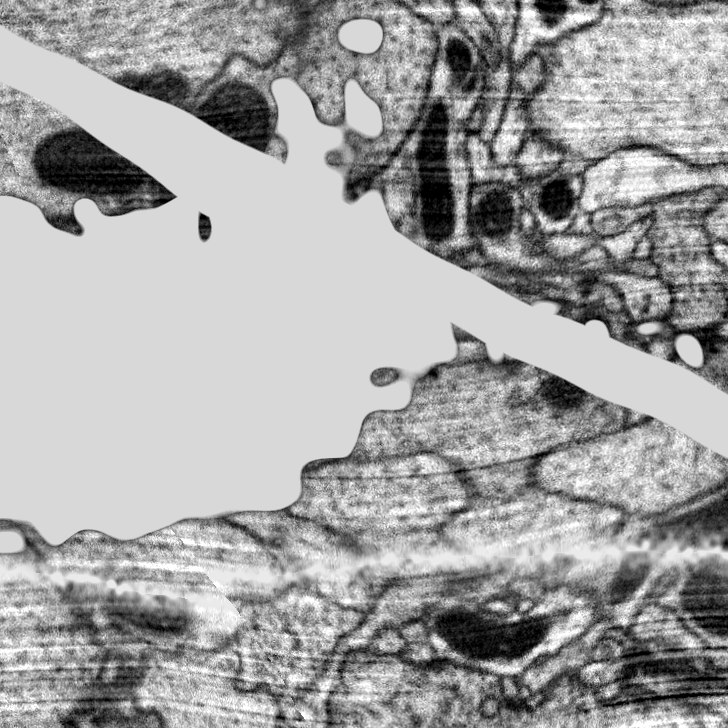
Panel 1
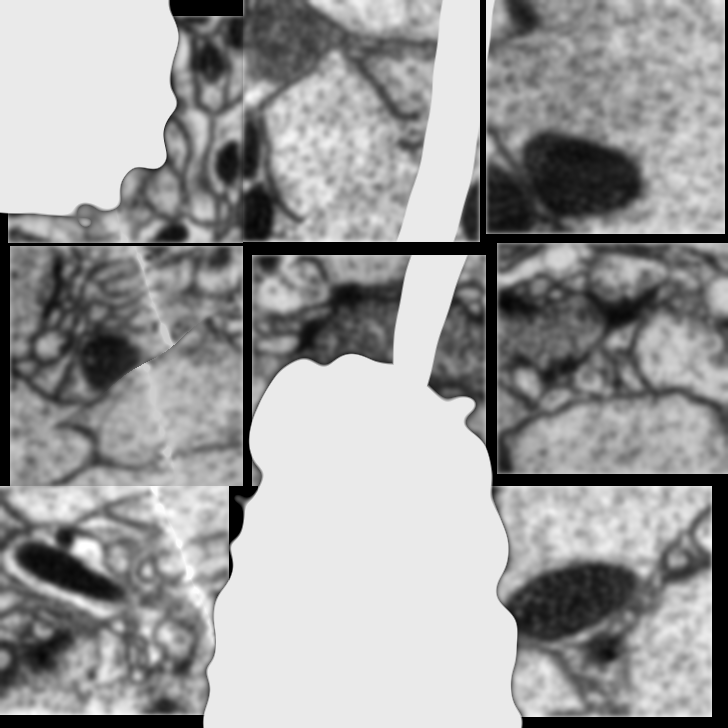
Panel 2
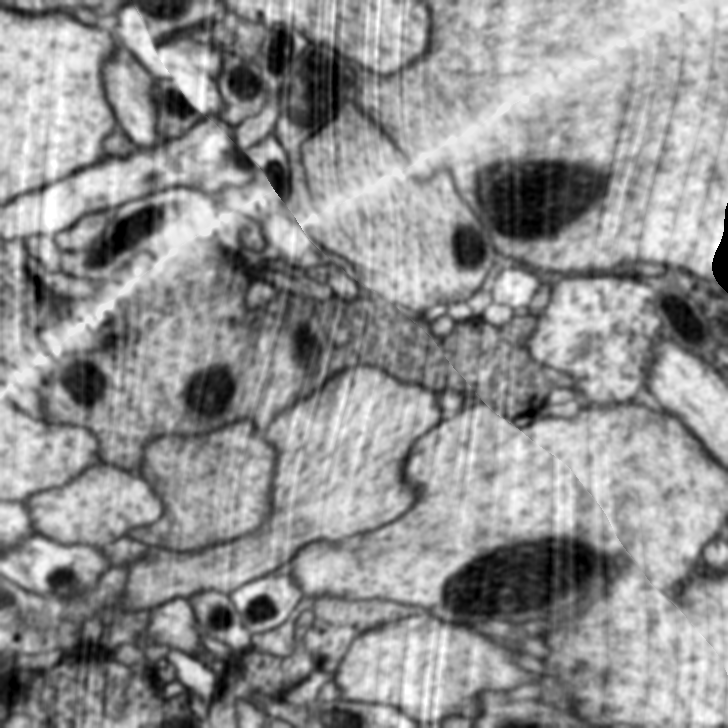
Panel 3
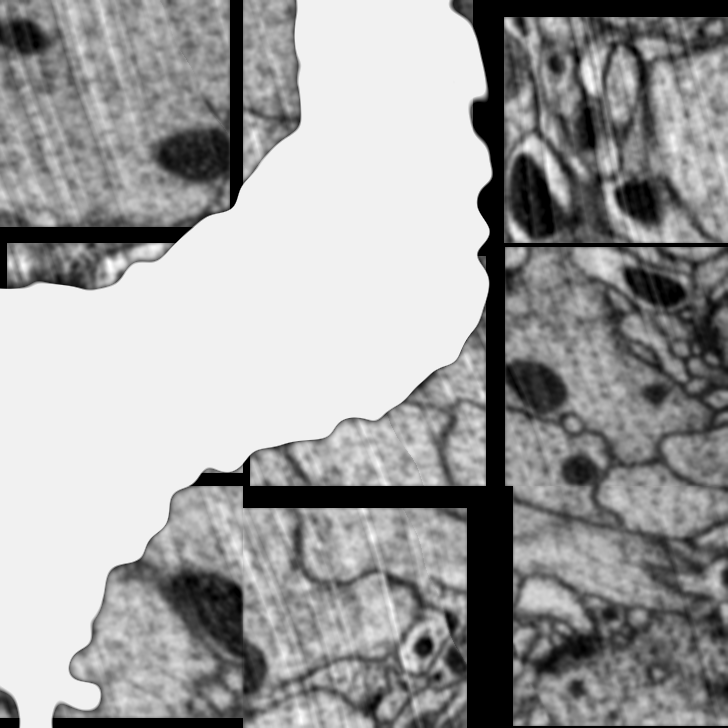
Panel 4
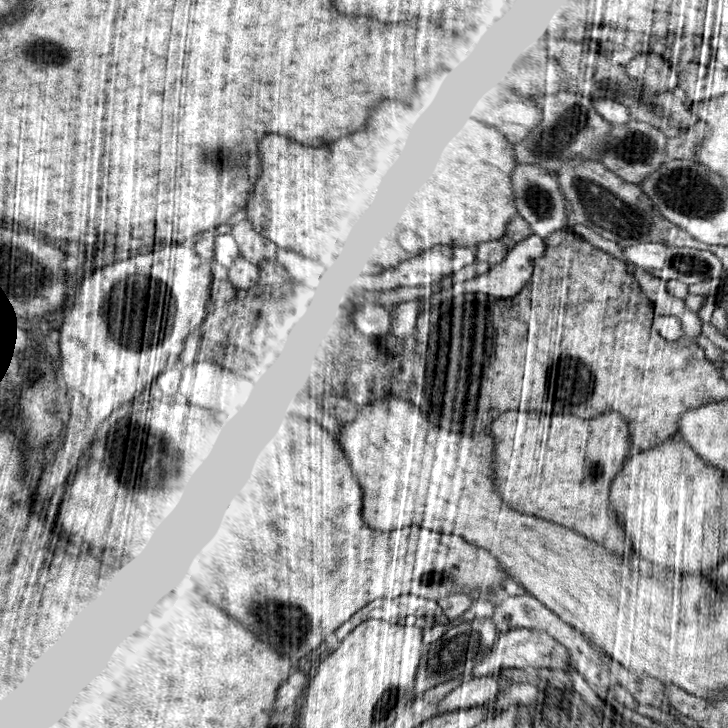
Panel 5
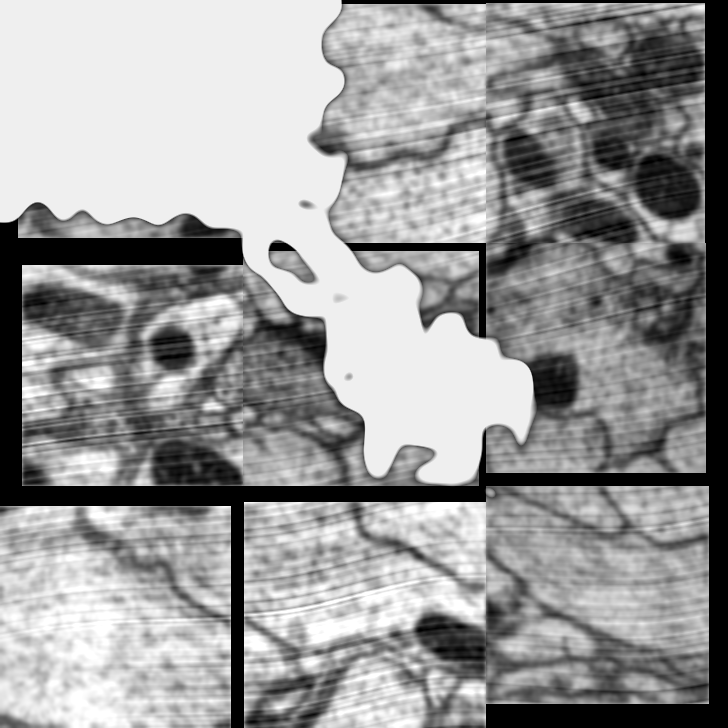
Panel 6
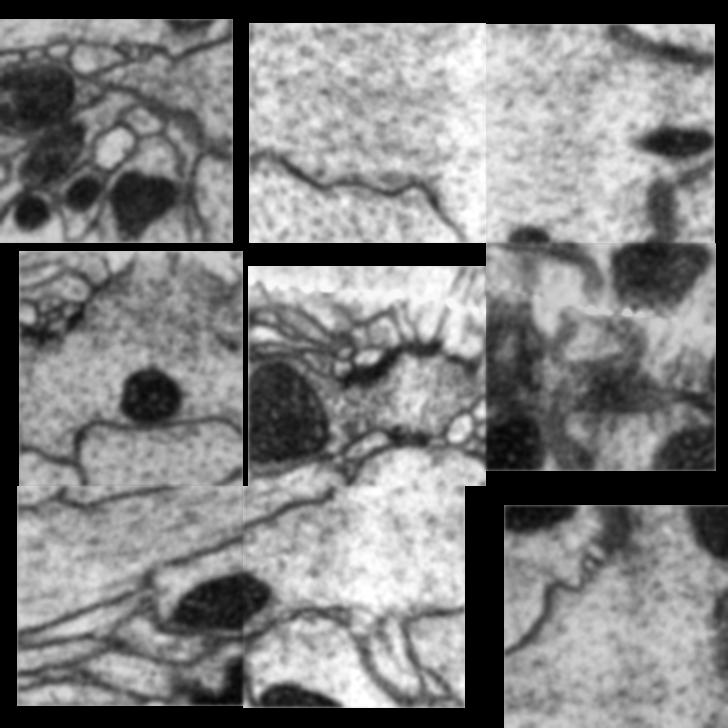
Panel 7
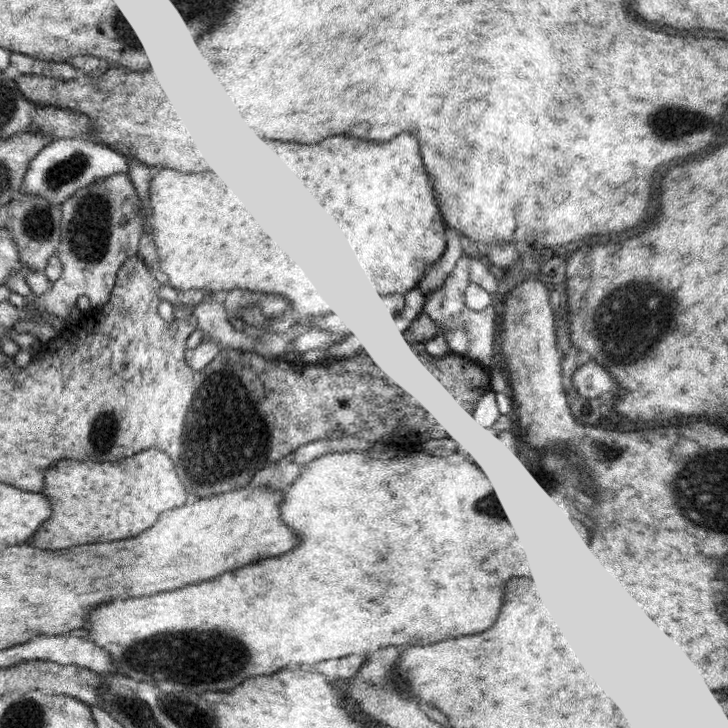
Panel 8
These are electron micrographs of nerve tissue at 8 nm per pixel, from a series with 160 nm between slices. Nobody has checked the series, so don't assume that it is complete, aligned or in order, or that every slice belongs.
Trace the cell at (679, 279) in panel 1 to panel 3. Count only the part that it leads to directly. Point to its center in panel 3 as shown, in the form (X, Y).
(1, 326)

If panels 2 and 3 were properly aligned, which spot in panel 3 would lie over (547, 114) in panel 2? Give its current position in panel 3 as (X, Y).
(514, 133)

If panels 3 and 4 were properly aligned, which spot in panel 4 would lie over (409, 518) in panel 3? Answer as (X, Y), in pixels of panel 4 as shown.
(270, 572)

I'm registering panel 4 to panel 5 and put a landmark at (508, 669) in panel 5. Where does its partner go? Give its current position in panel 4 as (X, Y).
(532, 706)

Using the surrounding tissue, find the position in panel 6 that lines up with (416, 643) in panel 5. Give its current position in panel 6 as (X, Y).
(399, 697)

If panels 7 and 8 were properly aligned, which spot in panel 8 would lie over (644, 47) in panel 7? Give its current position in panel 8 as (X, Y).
(695, 24)

